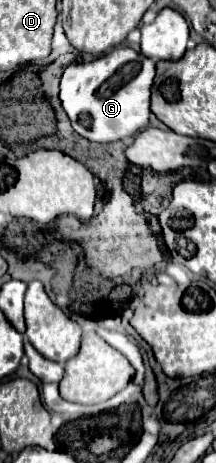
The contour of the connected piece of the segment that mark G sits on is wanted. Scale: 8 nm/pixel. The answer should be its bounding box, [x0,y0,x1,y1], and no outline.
[60,47,154,143]

